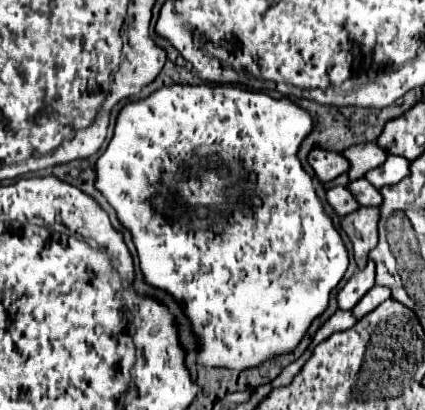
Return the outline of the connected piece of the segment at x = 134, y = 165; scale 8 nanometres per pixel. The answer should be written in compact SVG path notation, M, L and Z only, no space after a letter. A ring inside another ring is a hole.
M171 85L171 87L161 87L161 89L157 89L157 91L155 91L155 93L151 93L147 99L127 103L127 105L121 109L119 117L117 117L117 125L115 125L113 139L109 141L107 149L103 151L103 155L97 159L97 165L95 165L95 167L97 167L97 183L95 183L95 187L103 193L103 197L105 197L105 199L111 203L111 207L117 211L117 215L119 215L121 223L123 223L123 225L131 231L131 235L133 235L133 243L135 243L137 253L139 253L139 265L141 265L141 271L143 271L143 275L145 275L145 281L147 281L149 285L153 285L153 287L159 287L159 289L169 291L169 293L171 293L171 295L173 295L173 297L175 297L175 299L183 305L183 309L185 309L185 313L187 313L187 317L189 317L189 321L191 321L191 327L193 327L193 331L195 331L195 335L197 335L197 339L199 339L199 343L201 343L201 353L199 353L199 363L201 363L201 365L207 365L207 367L229 367L229 369L237 369L237 371L241 371L241 369L249 369L249 367L261 365L261 363L263 363L265 359L269 359L269 357L275 357L275 355L281 355L281 353L293 351L293 349L295 349L295 345L297 345L297 343L301 341L301 337L305 335L305 331L307 331L307 327L311 325L311 321L327 309L331 289L335 289L335 287L337 287L337 283L343 279L343 275L345 275L345 271L347 271L347 265L349 265L349 255L347 255L347 249L345 249L345 245L343 245L343 241L341 241L341 235L339 235L339 231L333 227L331 219L323 213L321 201L317 199L315 189L313 189L313 179L311 179L311 177L303 171L303 167L301 167L301 163L299 163L299 159L297 159L297 149L299 149L299 145L301 145L303 137L305 137L311 129L313 129L313 121L311 121L309 113L307 113L307 111L303 111L301 107L297 107L295 103L291 103L289 99L275 99L275 97L271 97L271 95L267 95L267 93L261 93L261 91L249 91L249 89L239 87L239 85ZM231 163L237 163L239 167L243 167L243 171L245 171L247 175L243 175L243 173L241 173L241 169L239 169L239 171L237 171L237 175L235 175L235 177L231 177L231 175L229 175L229 165L231 165ZM165 173L169 173L169 175L179 175L179 173L185 174L180 179L174 181L171 187L168 186L169 192L171 191L175 196L176 208L173 209L173 211L175 211L177 215L157 215L157 211L153 211L153 207L149 207L150 199L150 202L155 208L162 208L162 192L161 190L159 191L159 189L161 189L161 179L163 179L163 175L165 175ZM242 195L249 195L249 199L245 201L245 205L243 205L243 207L241 207L241 203L237 205ZM207 217L218 219L207 221L207 227L203 227L203 229L197 229L197 227L193 225L193 219L202 219Z

